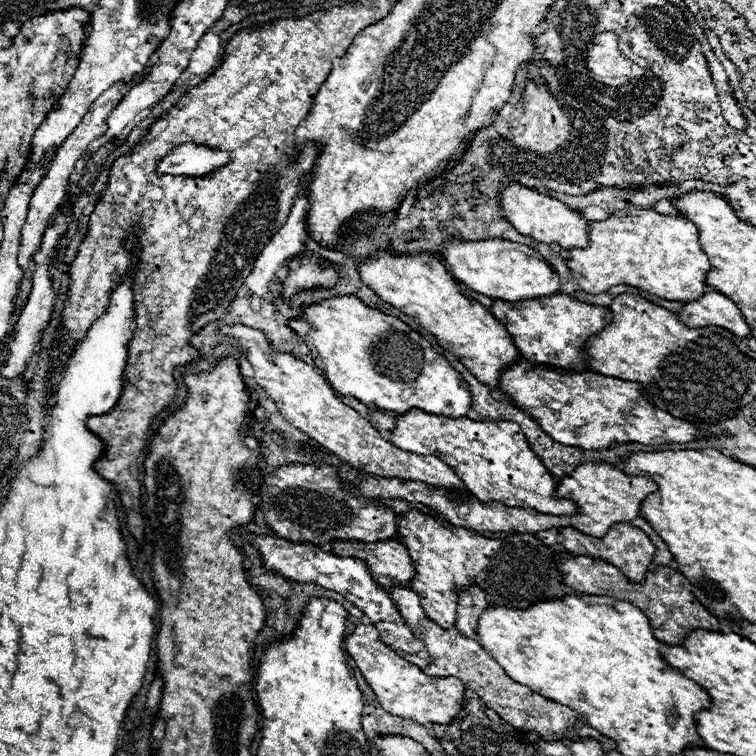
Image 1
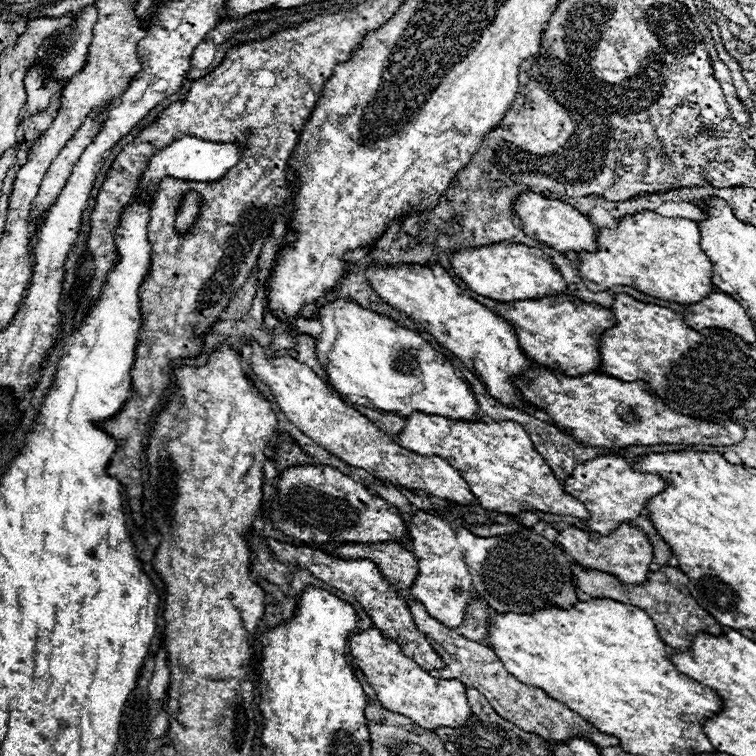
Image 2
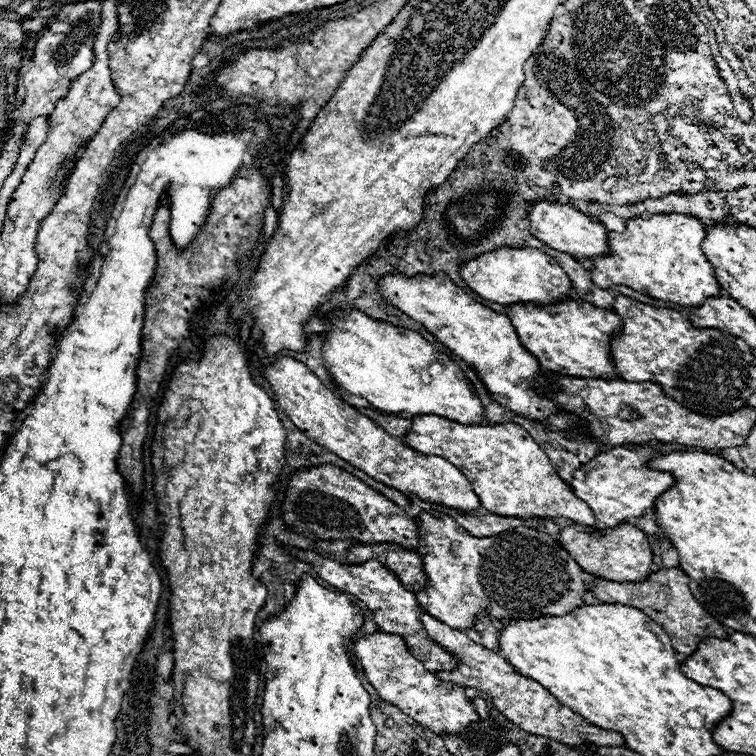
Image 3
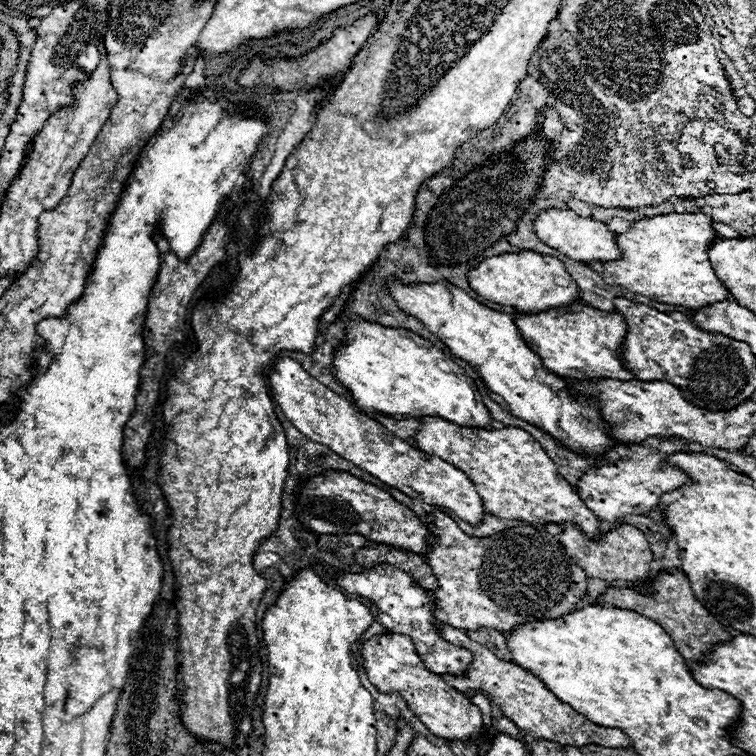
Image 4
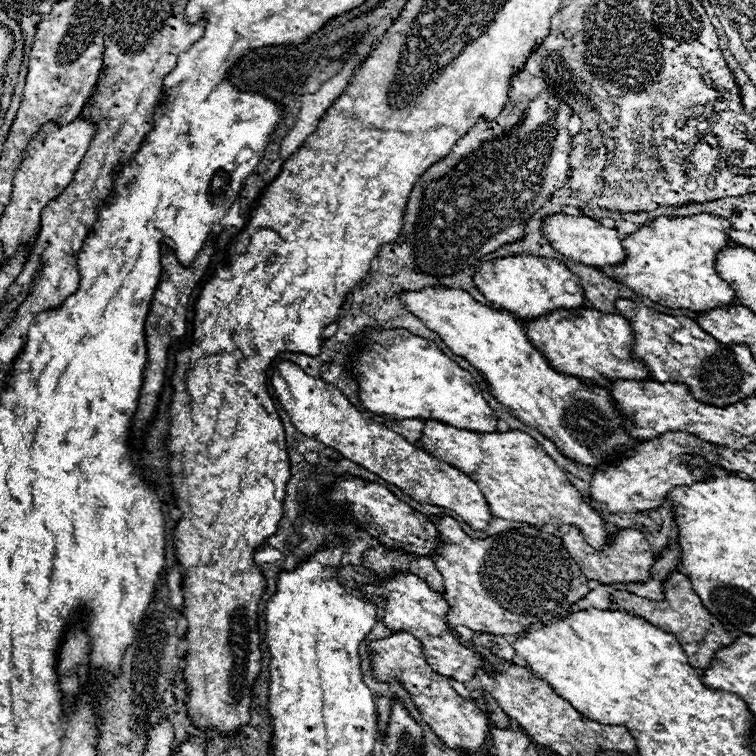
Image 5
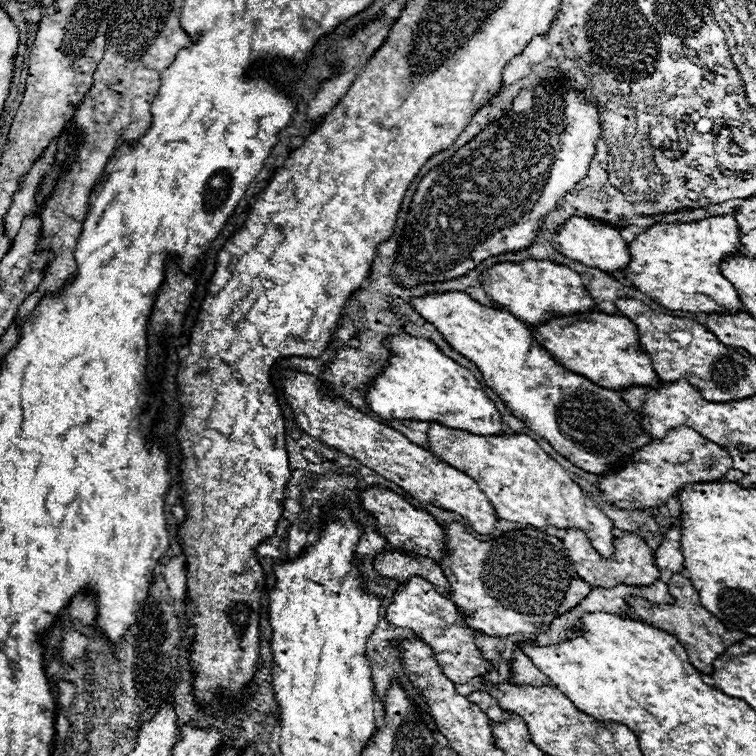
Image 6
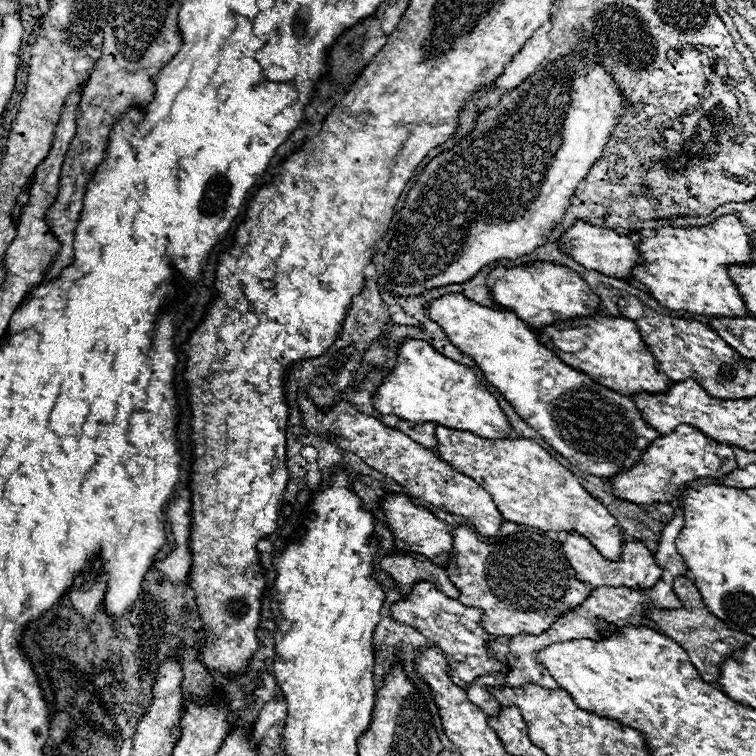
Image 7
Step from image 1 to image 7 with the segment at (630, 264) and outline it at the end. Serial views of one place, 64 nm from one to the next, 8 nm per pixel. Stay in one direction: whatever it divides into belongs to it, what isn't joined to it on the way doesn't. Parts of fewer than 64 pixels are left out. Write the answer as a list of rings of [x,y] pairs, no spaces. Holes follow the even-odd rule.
[[[720,216],[706,226],[672,228],[664,226],[656,230],[656,236],[642,238],[636,244],[642,264],[636,264],[630,274],[644,284],[654,300],[670,310],[686,310],[704,316],[748,316],[748,308],[742,302],[740,292],[728,276],[728,264],[752,262],[750,236],[736,216]]]

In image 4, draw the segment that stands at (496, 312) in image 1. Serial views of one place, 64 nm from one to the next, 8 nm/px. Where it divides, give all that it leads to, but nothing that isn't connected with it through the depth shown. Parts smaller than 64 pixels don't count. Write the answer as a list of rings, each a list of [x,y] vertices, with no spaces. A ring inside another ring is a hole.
[[[572,302],[568,306],[550,308],[538,314],[524,314],[514,310],[512,320],[520,328],[520,336],[528,344],[528,348],[532,348],[540,356],[544,368],[562,378],[634,378],[634,374],[622,366],[620,346],[626,336],[626,322],[616,312],[604,312],[588,304]],[[576,308],[582,310],[578,312]]]

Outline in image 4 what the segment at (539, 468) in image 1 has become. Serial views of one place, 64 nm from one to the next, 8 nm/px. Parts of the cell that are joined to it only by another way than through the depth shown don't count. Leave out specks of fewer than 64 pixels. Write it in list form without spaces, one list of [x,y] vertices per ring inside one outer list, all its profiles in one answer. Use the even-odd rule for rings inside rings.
[[[424,416],[420,418],[420,428],[412,440],[422,452],[440,456],[470,476],[486,512],[498,518],[526,520],[534,524],[572,522],[578,524],[588,538],[600,536],[598,518],[586,508],[574,486],[558,474],[556,464],[526,430],[516,426],[500,430],[464,428],[436,416]]]

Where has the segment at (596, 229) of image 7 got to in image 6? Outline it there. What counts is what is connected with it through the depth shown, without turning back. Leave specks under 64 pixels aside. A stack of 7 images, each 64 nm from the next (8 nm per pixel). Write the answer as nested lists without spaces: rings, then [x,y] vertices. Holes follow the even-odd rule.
[[[572,216],[568,218],[554,234],[552,246],[556,252],[568,256],[570,260],[580,260],[582,264],[588,264],[592,268],[600,268],[602,272],[612,272],[612,270],[622,270],[630,262],[630,254],[626,248],[626,240],[620,238],[616,228],[604,226],[604,224],[592,224],[588,218],[578,218]]]

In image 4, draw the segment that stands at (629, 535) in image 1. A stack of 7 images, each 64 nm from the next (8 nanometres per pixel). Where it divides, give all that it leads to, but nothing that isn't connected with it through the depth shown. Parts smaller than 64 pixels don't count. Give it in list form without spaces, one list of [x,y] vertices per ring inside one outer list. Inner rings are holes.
[[[628,524],[612,528],[610,532],[602,534],[598,540],[588,540],[580,528],[566,526],[564,532],[560,534],[560,542],[564,544],[564,548],[572,556],[572,560],[576,560],[576,564],[580,564],[580,568],[584,568],[584,572],[588,576],[600,578],[606,582],[614,582],[614,580],[640,582],[640,580],[646,580],[648,572],[650,572],[650,564],[654,560],[644,532],[640,532],[638,528],[628,526]]]

